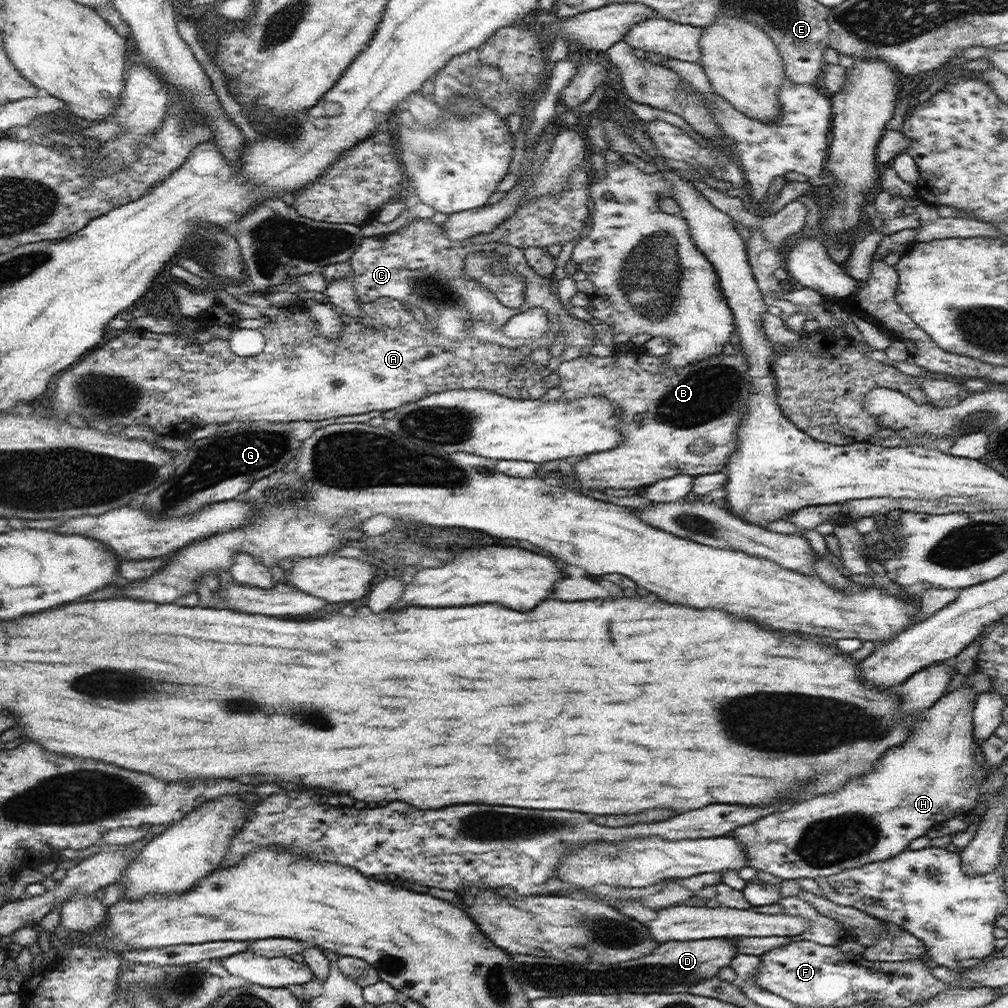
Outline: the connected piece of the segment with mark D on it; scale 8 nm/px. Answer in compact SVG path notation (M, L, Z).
M701 938L700 940L670 940L660 943L650 954L620 964L576 964L568 960L531 954L510 954L514 977L530 1000L573 994L658 993L689 992L693 984L708 980L721 968L731 964L737 955L736 943L728 938Z

